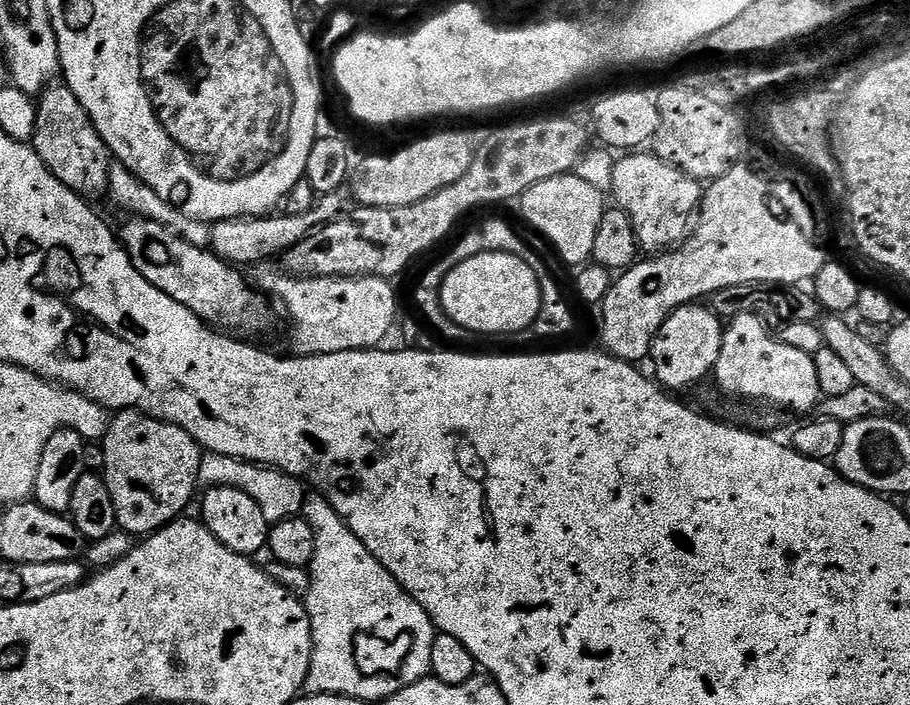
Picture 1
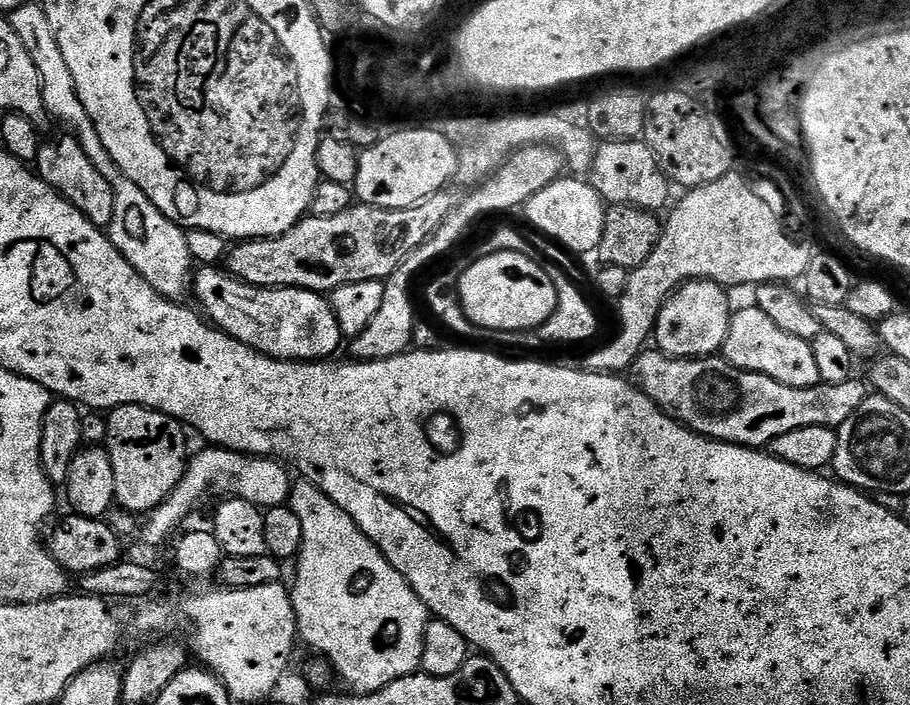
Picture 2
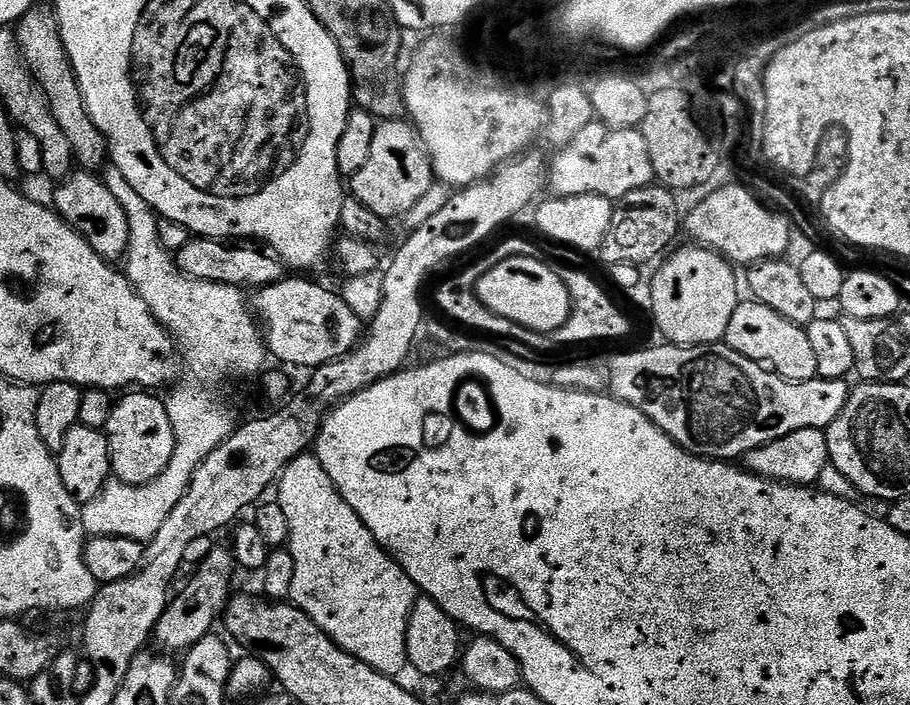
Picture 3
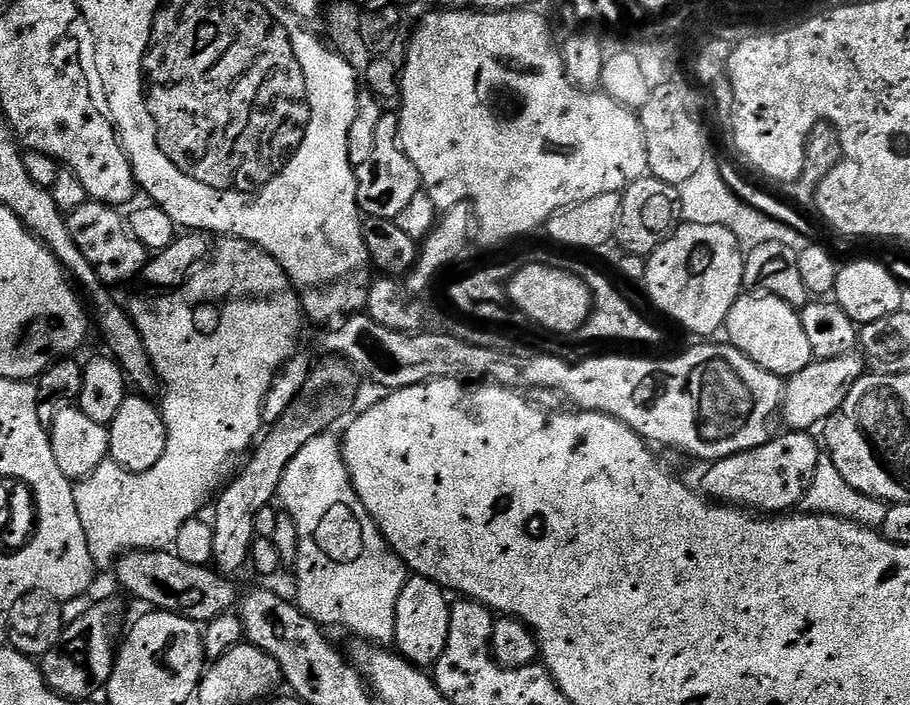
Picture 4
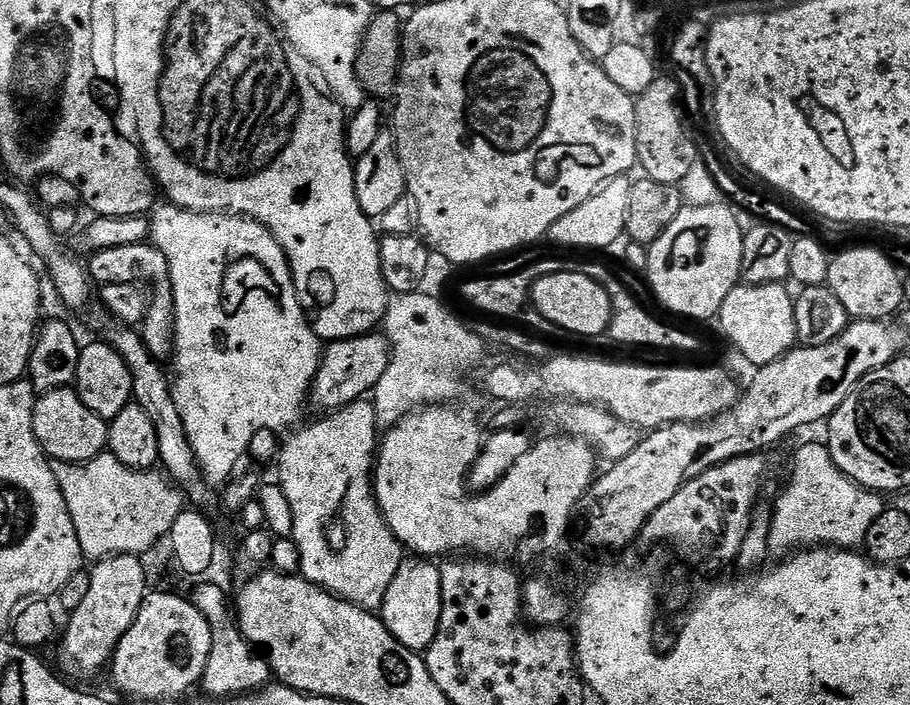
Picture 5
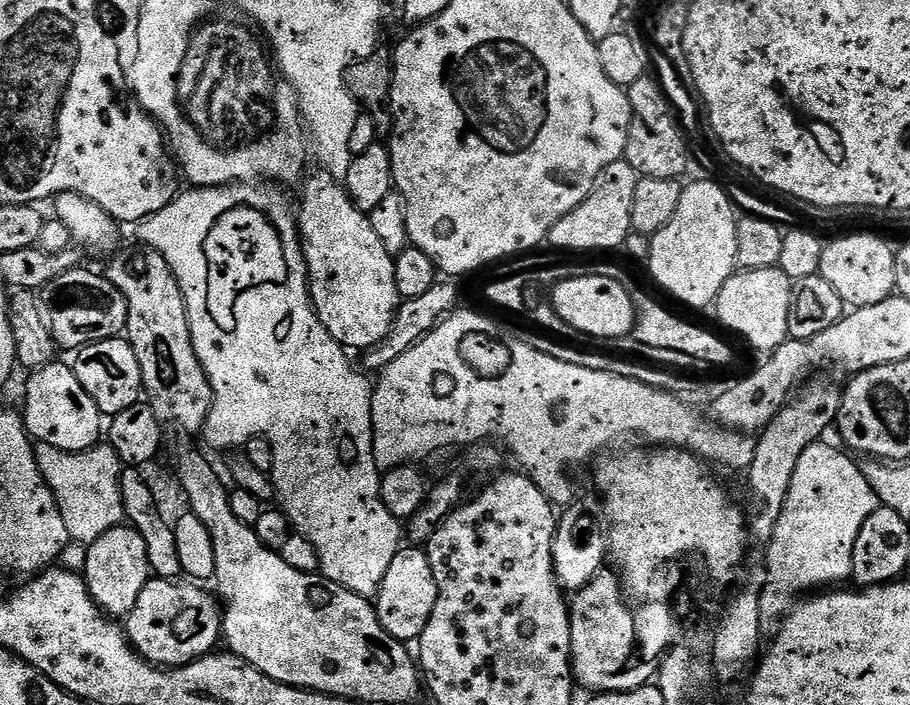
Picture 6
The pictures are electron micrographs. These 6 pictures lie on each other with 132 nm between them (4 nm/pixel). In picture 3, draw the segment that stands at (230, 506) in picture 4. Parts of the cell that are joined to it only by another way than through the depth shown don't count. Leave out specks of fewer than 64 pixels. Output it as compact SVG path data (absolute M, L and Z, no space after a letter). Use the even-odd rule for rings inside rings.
M225 547L224 549L216 548L205 556L196 574L183 588L182 592L178 596L173 595L169 599L168 608L162 614L162 618L158 618L158 626L154 633L155 643L160 643L165 648L161 648L165 653L173 654L172 652L177 652L177 654L183 654L194 646L194 642L198 642L198 638L209 635L215 629L212 627L218 624L218 621L223 617L228 606L228 601L232 597L230 586L234 570L236 571L236 563L231 551Z

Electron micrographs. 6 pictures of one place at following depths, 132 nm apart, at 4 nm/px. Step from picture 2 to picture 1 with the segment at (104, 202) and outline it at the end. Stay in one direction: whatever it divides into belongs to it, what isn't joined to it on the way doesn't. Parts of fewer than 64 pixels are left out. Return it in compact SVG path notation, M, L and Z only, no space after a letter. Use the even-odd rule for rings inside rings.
M57 82L39 93L36 113L38 122L31 145L36 149L38 158L42 158L42 162L50 170L50 174L54 174L58 182L62 182L82 197L107 197L110 166L113 161L94 122L86 114L82 102L78 102L76 95L68 89L67 84Z

